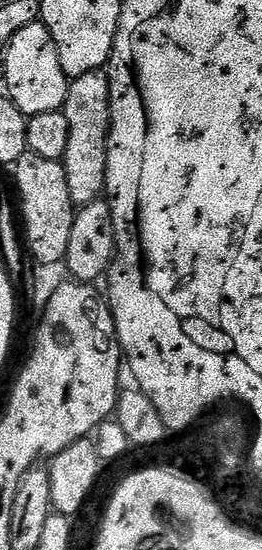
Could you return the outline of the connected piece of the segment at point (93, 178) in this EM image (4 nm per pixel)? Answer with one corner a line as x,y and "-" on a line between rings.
103,69
70,78
61,110
69,119
69,147
65,147
63,166
69,195
77,207
100,200
107,188
107,152
111,138
111,79

